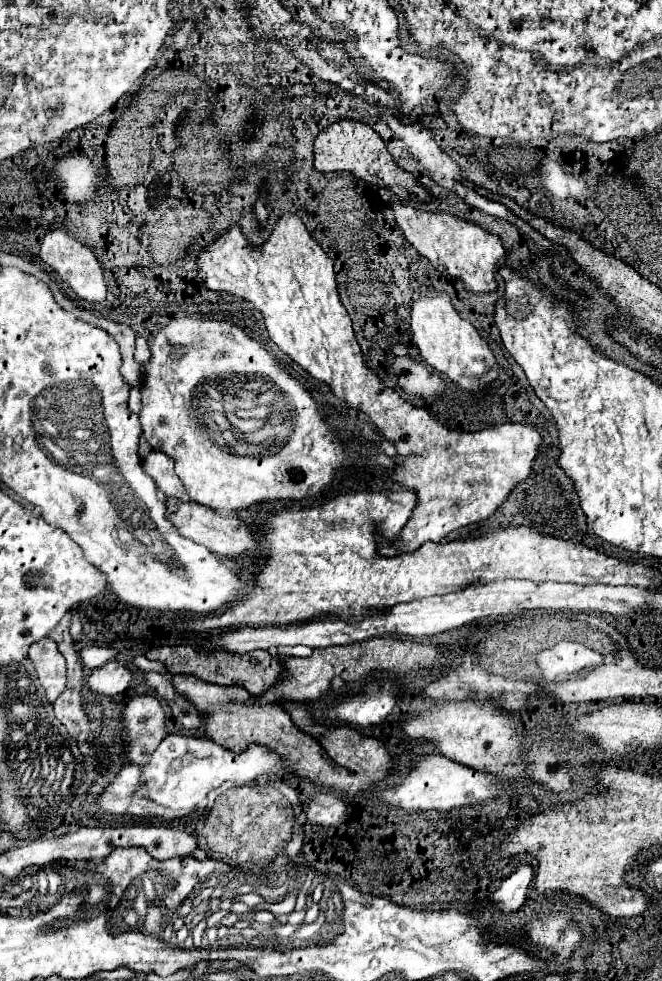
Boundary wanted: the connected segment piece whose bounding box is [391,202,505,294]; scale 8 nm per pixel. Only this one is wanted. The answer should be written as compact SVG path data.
M391 202L391 210L395 212L395 220L397 226L403 230L403 236L441 274L463 280L465 288L475 294L495 290L495 266L505 256L505 248L501 246L499 236L483 230L475 222L467 222L447 212L415 210L401 202Z

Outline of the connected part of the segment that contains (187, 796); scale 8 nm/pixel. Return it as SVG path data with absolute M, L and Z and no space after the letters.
M171 734L153 752L149 764L141 768L141 794L173 810L193 808L195 804L199 806L213 788L221 786L227 780L235 784L247 784L259 774L271 770L285 772L283 756L271 752L269 748L263 748L263 744L249 744L243 752L231 752L229 748L223 748L209 738Z

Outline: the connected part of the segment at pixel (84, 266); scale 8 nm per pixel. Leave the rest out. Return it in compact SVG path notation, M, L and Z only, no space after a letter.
M49 230L45 234L45 238L41 240L39 256L45 264L49 264L63 278L63 282L67 282L71 286L73 292L77 292L77 296L81 296L87 302L103 302L105 300L107 286L103 280L103 270L95 258L95 254L87 246L83 246L79 240L71 238L69 234L65 234L61 230Z

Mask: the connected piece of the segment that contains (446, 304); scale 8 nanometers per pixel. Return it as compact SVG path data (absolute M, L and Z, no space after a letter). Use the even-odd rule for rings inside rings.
M429 294L421 300L413 302L411 306L411 334L413 342L419 348L419 354L423 360L435 368L439 374L445 374L453 382L457 382L467 392L481 392L483 386L495 380L497 376L497 362L495 356L485 342L485 338L479 336L477 328L463 320L455 306L451 304L451 296L441 294Z

